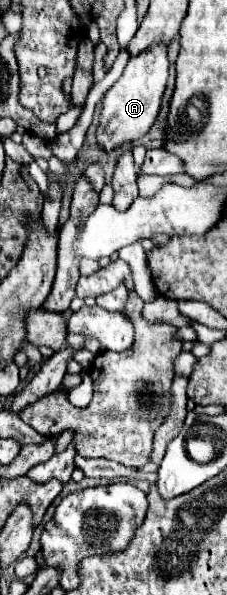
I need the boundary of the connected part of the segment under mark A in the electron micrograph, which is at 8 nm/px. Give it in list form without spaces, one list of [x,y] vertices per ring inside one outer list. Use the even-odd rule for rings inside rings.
[[[151,47],[151,51],[145,51],[143,55],[129,59],[119,81],[103,97],[103,107],[97,127],[99,147],[103,147],[105,151],[117,149],[125,143],[137,141],[151,129],[161,107],[161,97],[167,85],[167,77],[169,77],[167,47]]]

